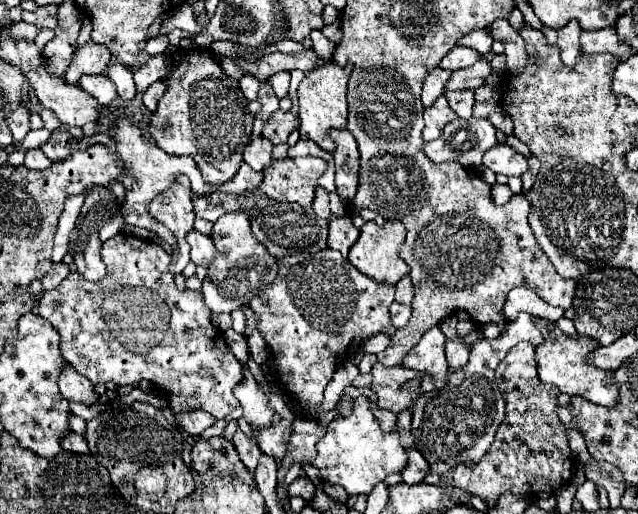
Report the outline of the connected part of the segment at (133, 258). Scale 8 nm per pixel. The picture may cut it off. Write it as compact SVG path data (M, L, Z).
M119 234L111 240L107 240L103 244L103 262L107 266L107 274L103 280L99 282L89 282L85 280L79 272L71 272L61 284L59 288L51 290L51 292L43 292L39 296L39 302L37 302L37 312L39 316L43 316L45 320L49 320L61 334L61 354L63 358L77 370L81 372L81 376L89 378L93 384L99 384L99 382L115 382L117 386L131 386L131 384L137 384L141 380L149 380L151 384L155 384L157 388L165 390L167 394L173 396L173 400L169 402L169 408L173 412L181 412L181 410L187 410L187 408L201 408L205 412L209 412L215 420L221 420L225 418L229 412L233 412L239 404L237 404L237 398L233 396L233 386L237 386L241 380L243 380L243 366L241 362L233 356L233 352L229 350L225 338L223 338L223 332L217 330L213 324L211 324L211 310L205 306L203 302L203 294L201 292L195 292L195 290L179 290L175 286L175 280L173 280L173 274L169 272L169 262L171 262L171 256L159 246L159 244L153 244L153 242L147 242L147 240L141 240L141 238L135 238L135 236L129 236L129 234Z

